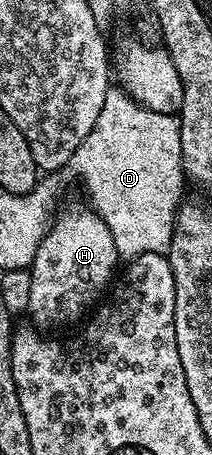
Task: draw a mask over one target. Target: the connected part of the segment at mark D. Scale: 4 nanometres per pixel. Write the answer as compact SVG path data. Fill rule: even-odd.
M110 87L107 99L103 99L103 111L99 111L99 119L95 119L95 127L91 127L91 135L79 143L63 173L64 176L81 177L82 183L89 188L88 204L107 223L115 239L118 258L132 259L148 253L168 254L177 206L183 201L181 184L187 181L181 168L181 123L174 114L151 111L124 89Z

